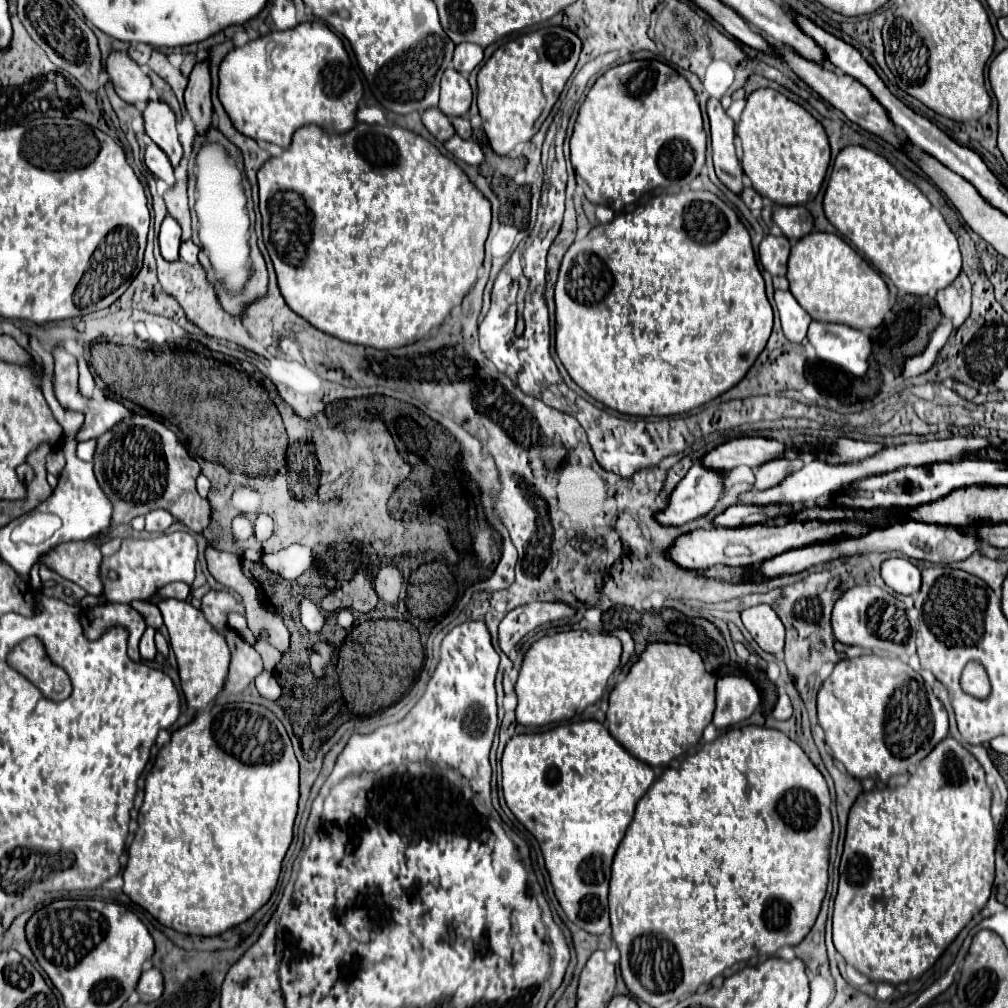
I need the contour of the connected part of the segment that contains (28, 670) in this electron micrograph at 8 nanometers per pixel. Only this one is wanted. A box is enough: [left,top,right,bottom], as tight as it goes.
[7,637,72,700]

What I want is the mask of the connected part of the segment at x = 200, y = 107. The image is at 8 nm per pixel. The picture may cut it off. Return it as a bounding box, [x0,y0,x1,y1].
[184,58,212,134]

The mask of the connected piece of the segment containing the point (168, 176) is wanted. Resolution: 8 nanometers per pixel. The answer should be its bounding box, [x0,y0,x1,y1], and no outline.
[144,142,176,186]

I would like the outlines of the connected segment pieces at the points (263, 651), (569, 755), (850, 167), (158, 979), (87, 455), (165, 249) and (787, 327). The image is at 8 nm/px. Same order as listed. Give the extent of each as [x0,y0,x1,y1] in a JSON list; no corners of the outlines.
[[254,638,282,672],[502,720,654,934],[824,146,962,294],[136,968,164,1002],[76,440,96,460],[158,216,180,262],[774,290,812,344]]

